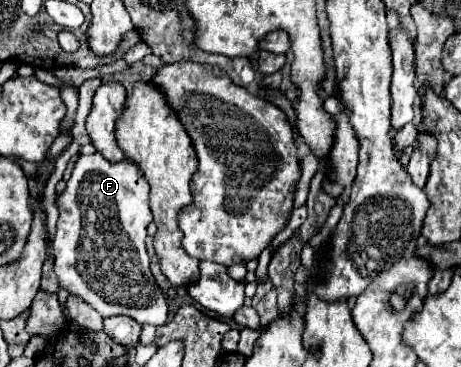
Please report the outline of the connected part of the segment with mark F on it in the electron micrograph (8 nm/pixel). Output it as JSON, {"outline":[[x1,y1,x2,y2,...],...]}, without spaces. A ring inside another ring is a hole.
{"outline":[[100,153,80,155,72,177,68,179,68,187,62,195,58,195,60,219,56,225,56,237,52,241,54,255,54,271,60,279,60,287,64,287,72,295,80,295,88,305,92,305,102,317,128,315,136,319,140,325,164,325,168,319,168,299,156,285,150,271,150,257,146,253,146,227,152,221,150,205,148,205,150,185,142,177,138,165,130,159,122,161,106,161]]}

